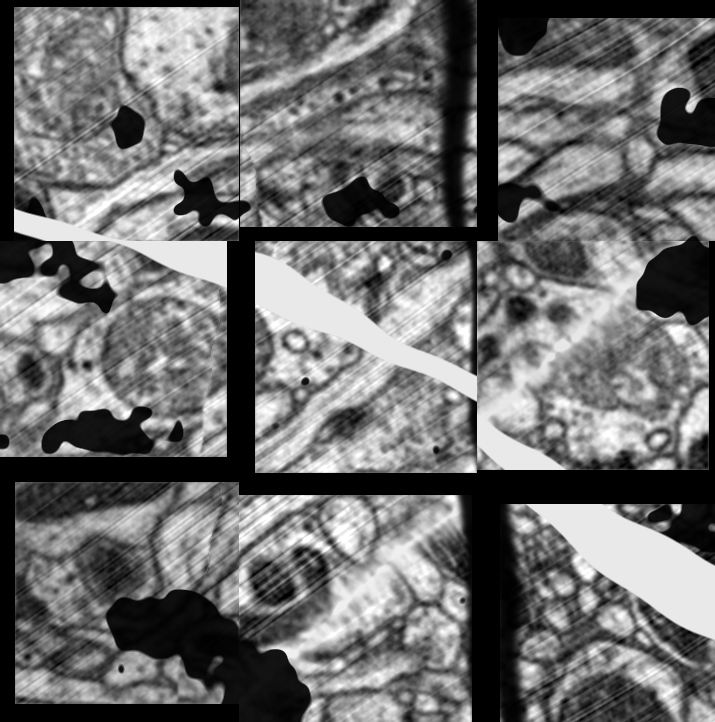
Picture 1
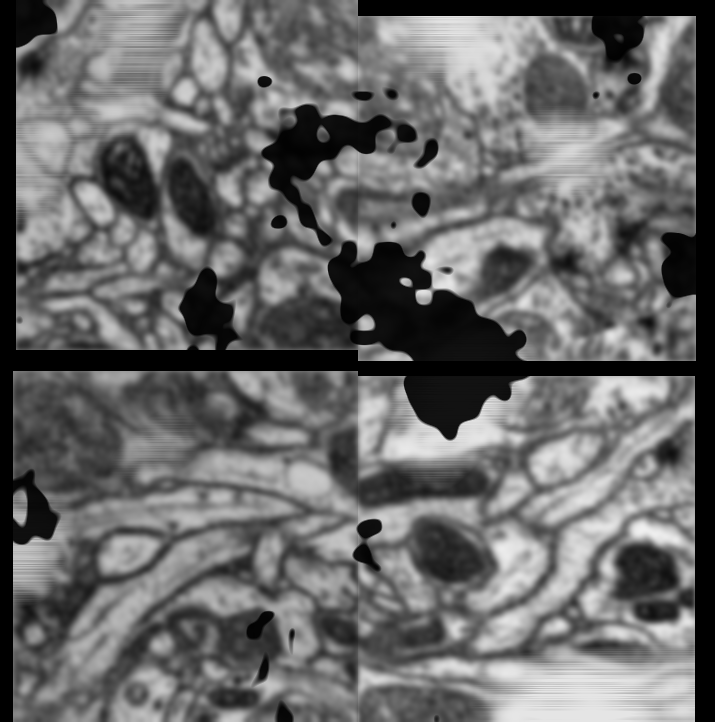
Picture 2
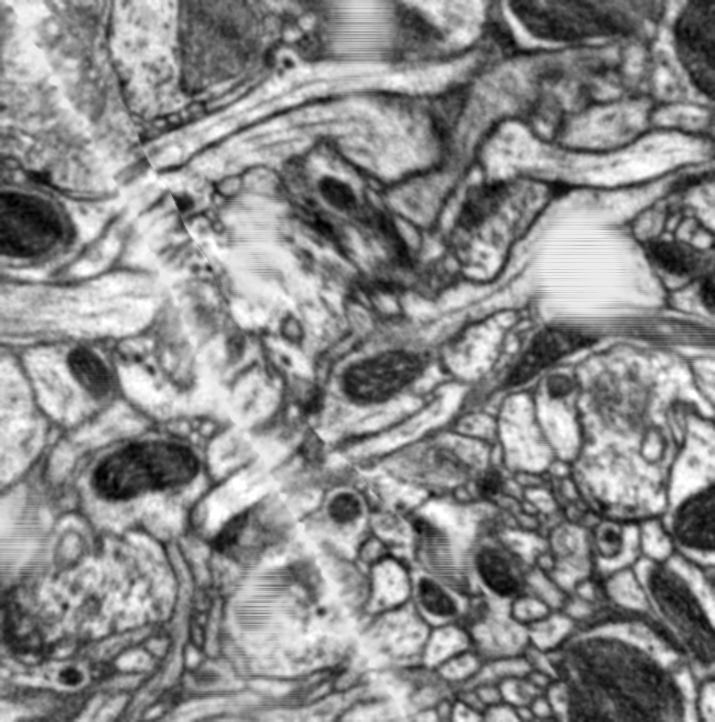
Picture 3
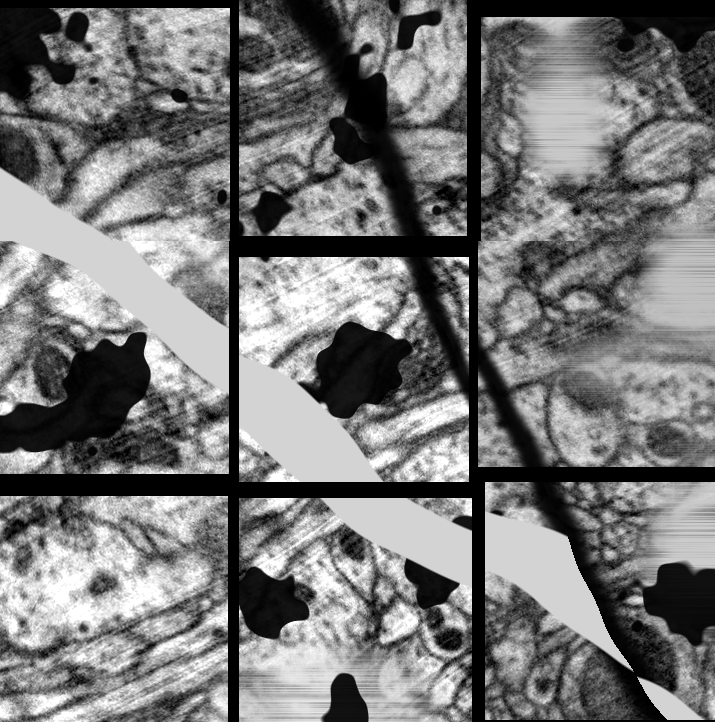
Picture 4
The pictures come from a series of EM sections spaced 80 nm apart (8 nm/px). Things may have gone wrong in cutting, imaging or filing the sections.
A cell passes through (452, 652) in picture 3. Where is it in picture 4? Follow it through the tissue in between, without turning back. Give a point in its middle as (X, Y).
(443, 691)

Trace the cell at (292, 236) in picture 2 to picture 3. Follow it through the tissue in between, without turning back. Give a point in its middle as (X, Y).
(622, 589)

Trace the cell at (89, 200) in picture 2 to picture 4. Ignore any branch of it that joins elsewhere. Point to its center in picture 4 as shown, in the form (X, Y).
(401, 620)

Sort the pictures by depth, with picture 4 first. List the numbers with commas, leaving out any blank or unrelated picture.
4, 3, 1, 2

